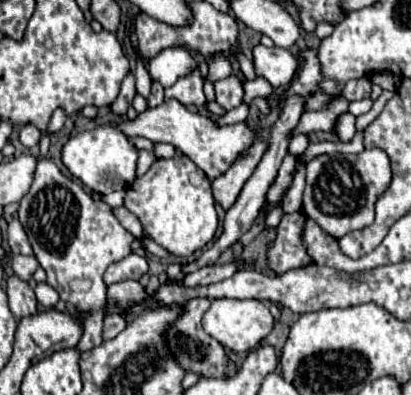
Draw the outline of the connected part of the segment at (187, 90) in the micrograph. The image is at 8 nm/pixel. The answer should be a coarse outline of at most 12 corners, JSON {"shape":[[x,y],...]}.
{"shape":[[194,67],[172,87],[166,97],[182,105],[206,103],[202,87],[204,77]]}

